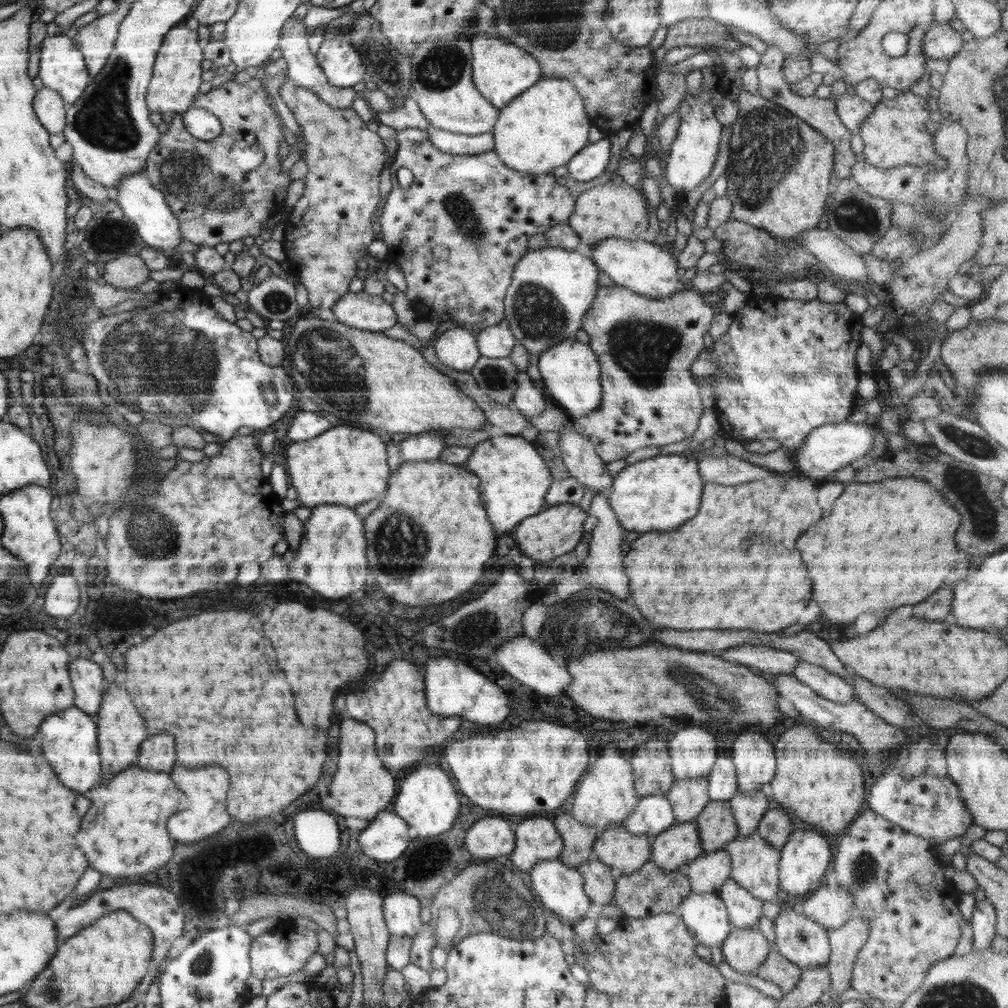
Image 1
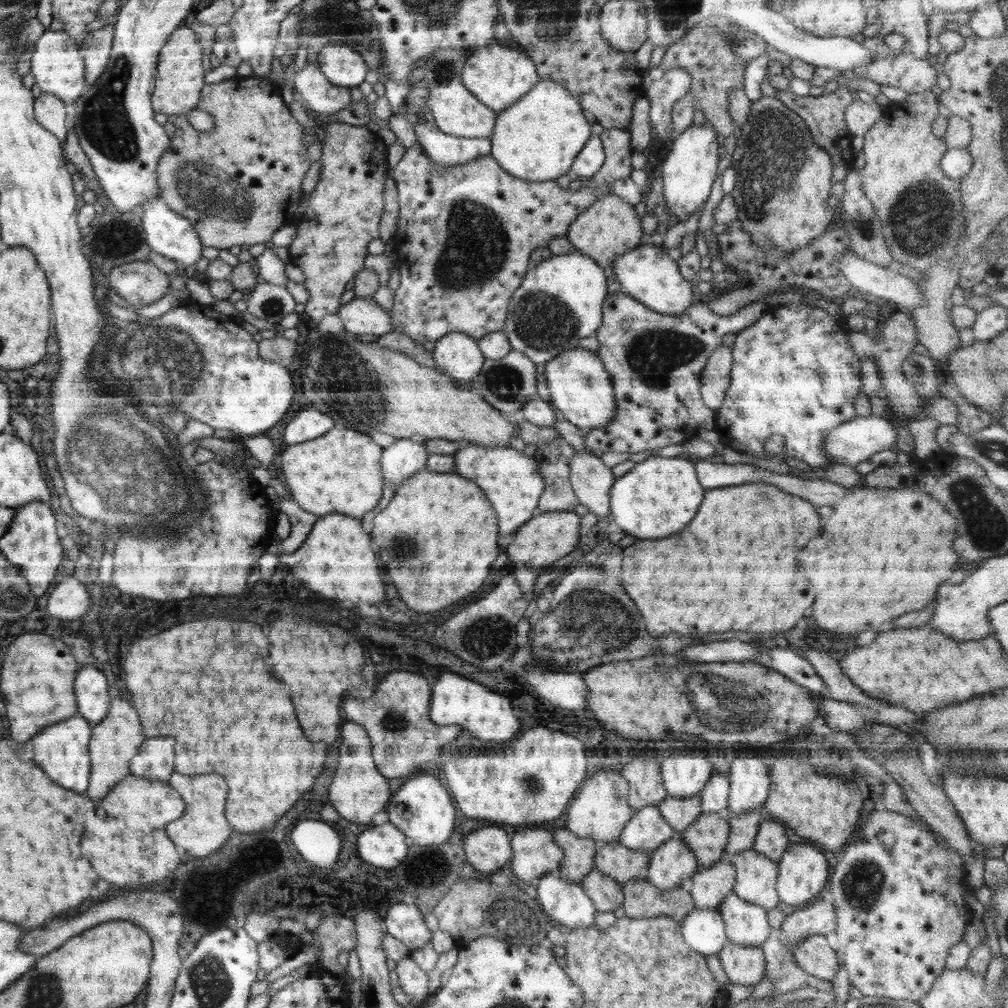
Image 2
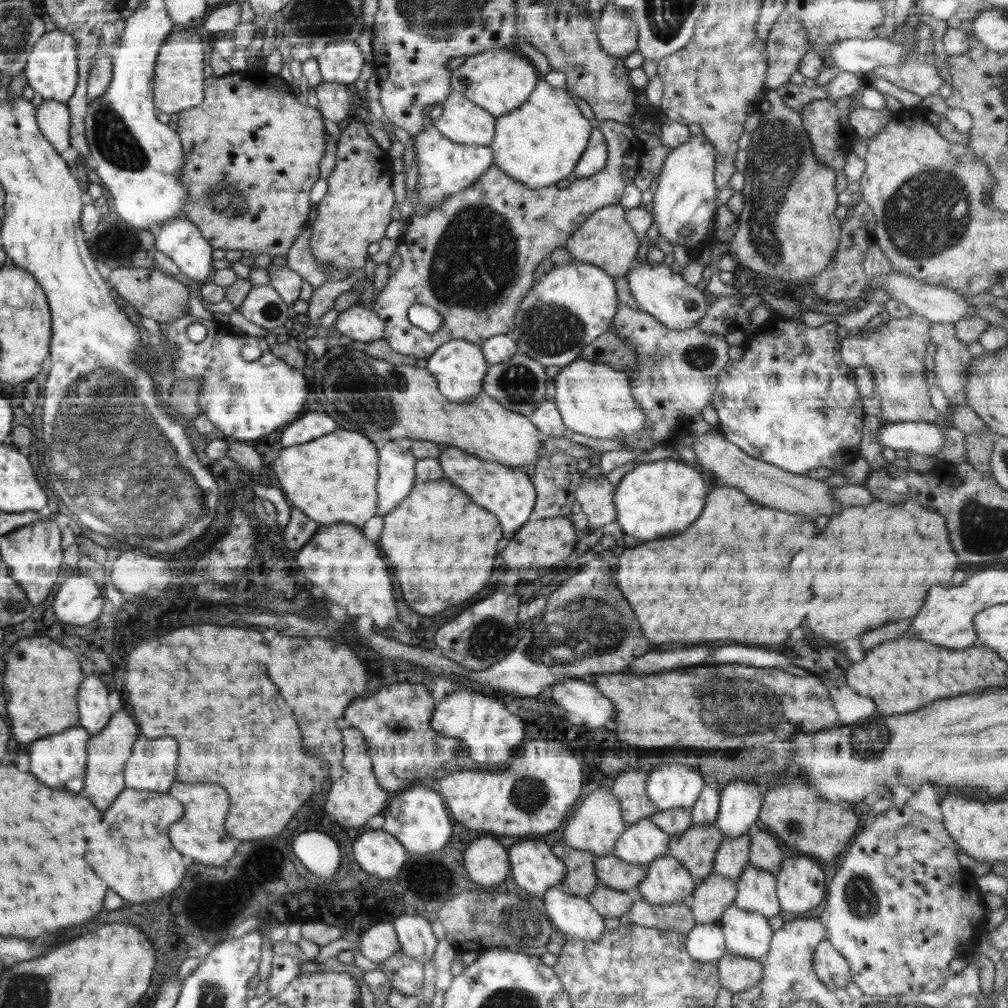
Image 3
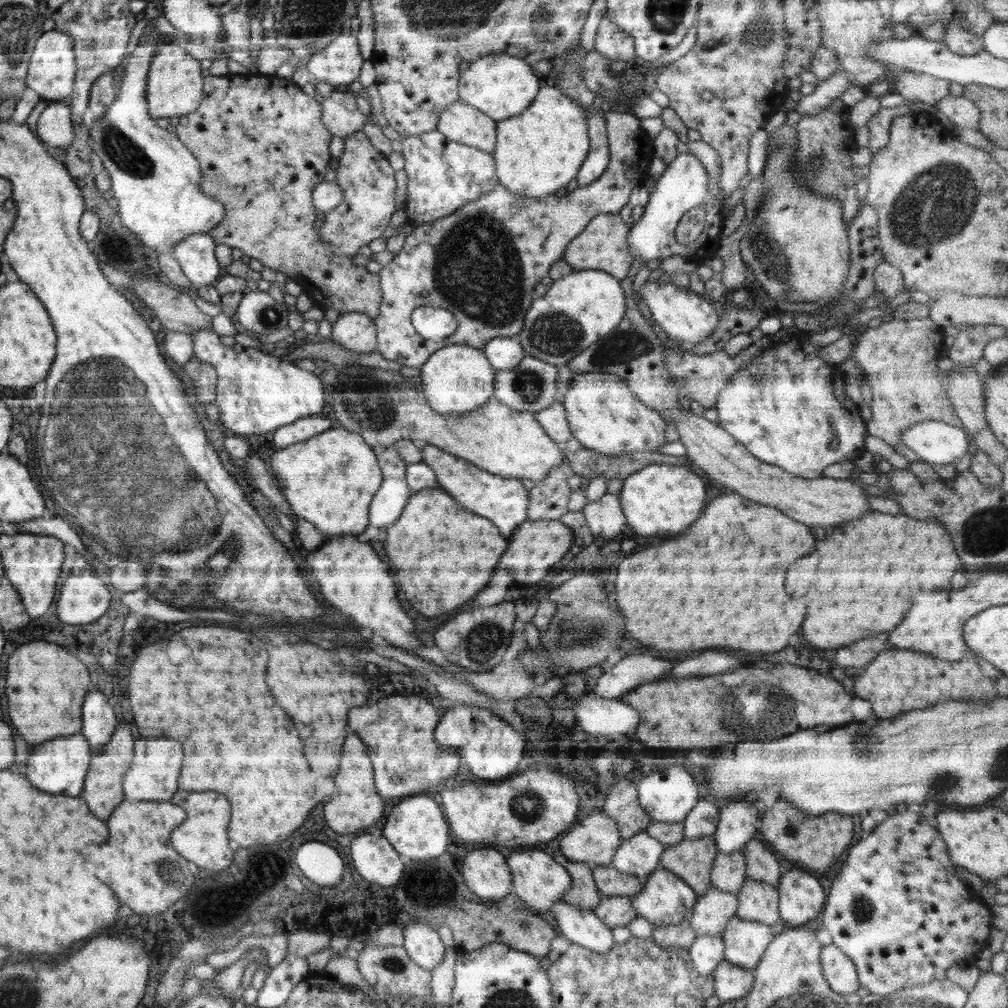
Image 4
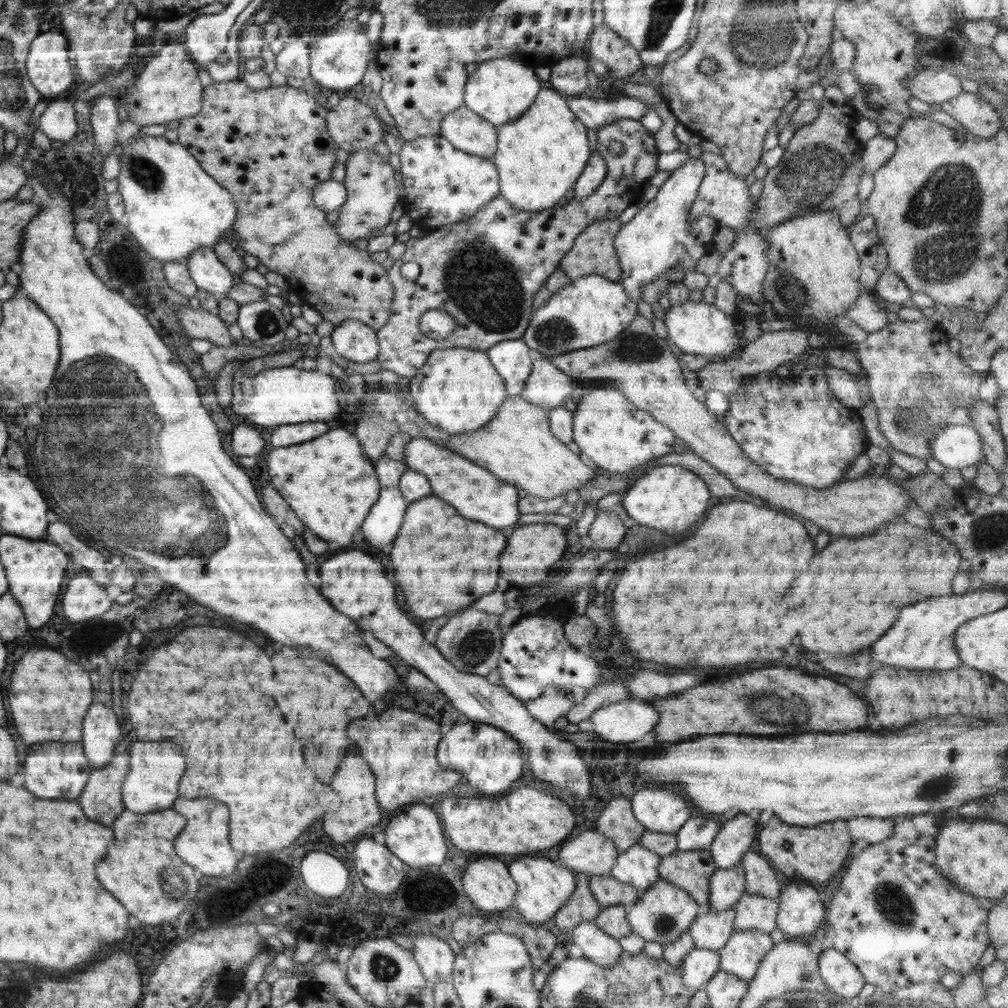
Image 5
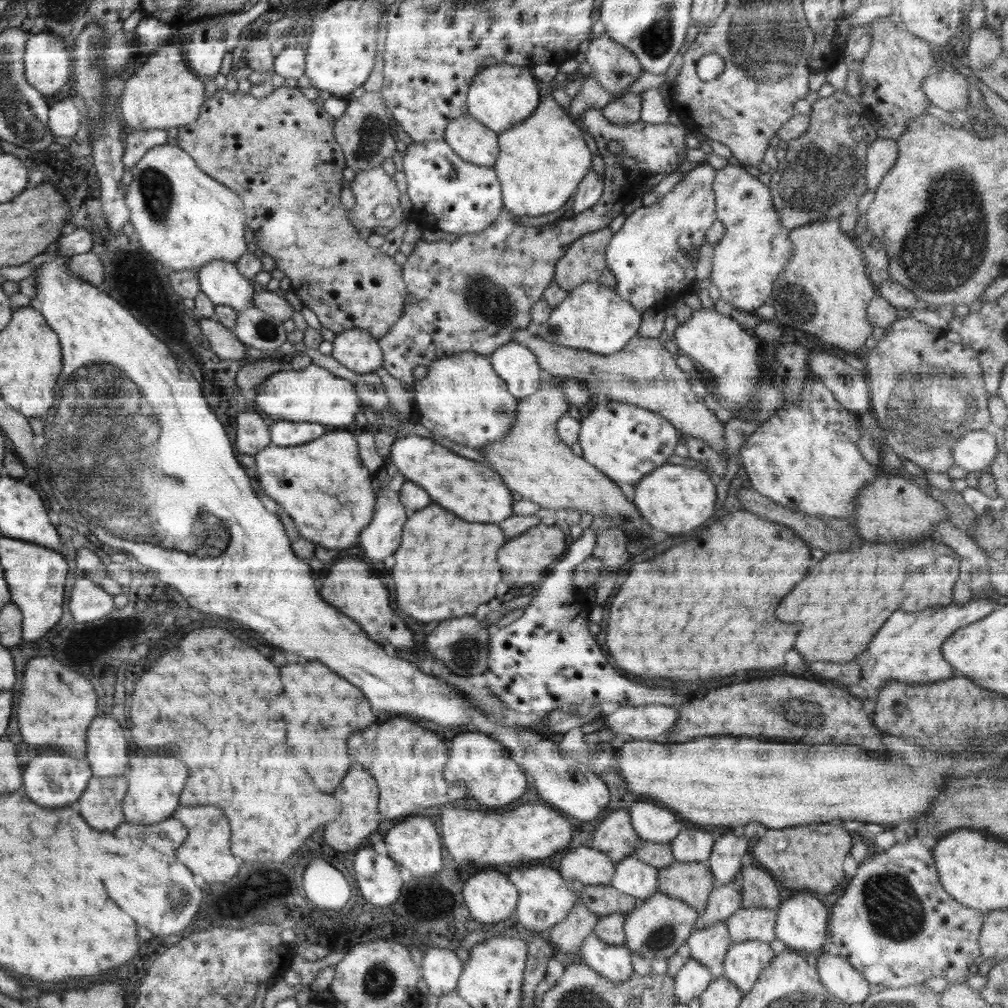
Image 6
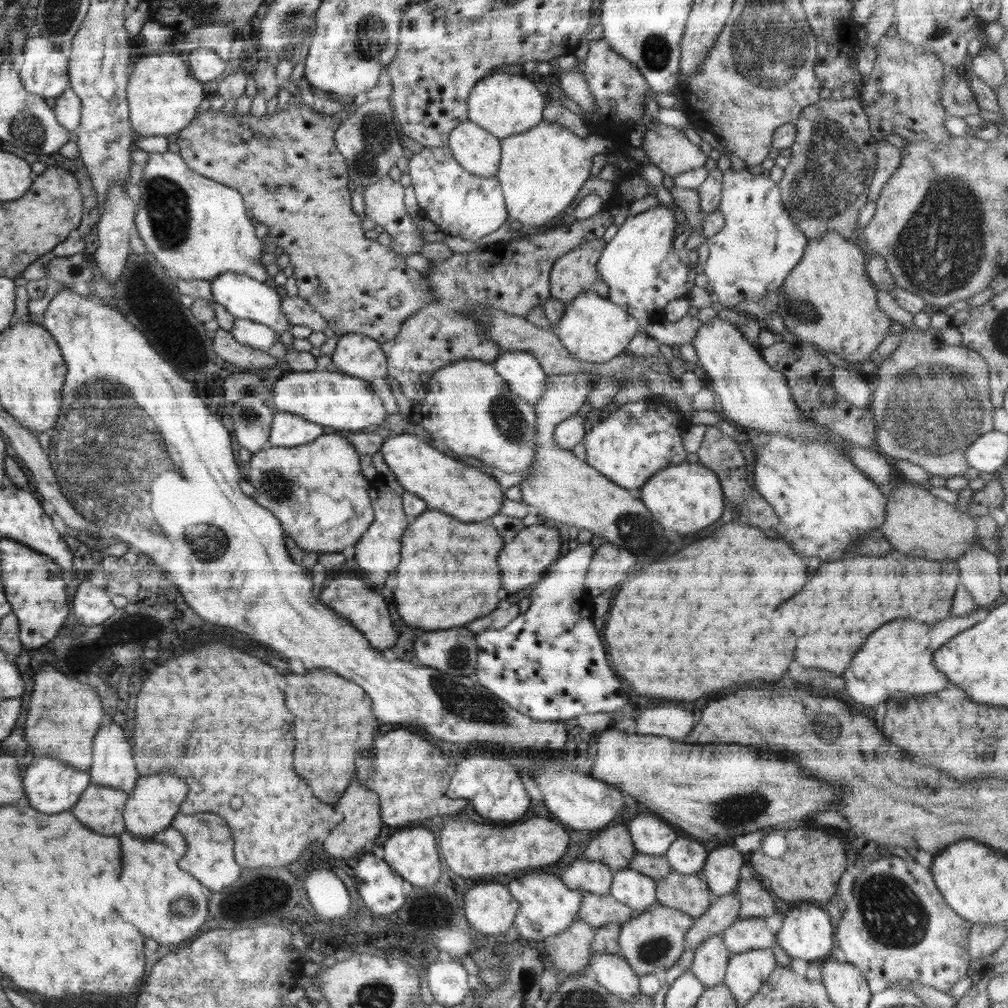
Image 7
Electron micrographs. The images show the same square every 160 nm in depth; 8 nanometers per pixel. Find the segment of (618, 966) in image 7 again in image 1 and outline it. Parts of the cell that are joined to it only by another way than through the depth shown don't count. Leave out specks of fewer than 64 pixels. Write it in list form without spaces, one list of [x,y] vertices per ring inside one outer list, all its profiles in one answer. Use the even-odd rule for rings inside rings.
[[[554,858],[550,861],[538,861],[538,864],[532,866],[528,876],[533,892],[540,899],[541,904],[556,913],[567,924],[577,923],[586,918],[586,913],[592,903],[584,891],[583,878],[577,868],[564,866],[559,858]]]

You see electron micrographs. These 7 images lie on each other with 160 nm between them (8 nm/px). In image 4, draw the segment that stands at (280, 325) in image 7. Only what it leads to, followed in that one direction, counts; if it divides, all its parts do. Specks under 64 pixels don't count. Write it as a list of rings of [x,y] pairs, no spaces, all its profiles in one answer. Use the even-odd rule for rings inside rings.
[[[208,233],[186,236],[174,247],[171,255],[179,262],[192,286],[214,285],[220,278],[220,266],[215,256],[215,239]]]

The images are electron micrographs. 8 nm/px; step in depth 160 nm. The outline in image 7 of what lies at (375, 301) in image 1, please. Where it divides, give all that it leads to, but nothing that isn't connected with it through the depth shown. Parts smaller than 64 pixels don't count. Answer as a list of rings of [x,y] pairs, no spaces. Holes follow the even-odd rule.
[[[363,334],[339,337],[331,362],[338,372],[367,381],[387,376],[387,357],[381,344]]]

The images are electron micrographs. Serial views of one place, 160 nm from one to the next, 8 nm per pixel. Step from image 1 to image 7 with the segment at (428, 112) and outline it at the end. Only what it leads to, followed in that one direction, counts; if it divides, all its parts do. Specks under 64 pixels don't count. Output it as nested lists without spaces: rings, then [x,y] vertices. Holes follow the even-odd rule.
[[[470,119],[450,131],[447,146],[470,174],[494,177],[500,168],[501,139]]]

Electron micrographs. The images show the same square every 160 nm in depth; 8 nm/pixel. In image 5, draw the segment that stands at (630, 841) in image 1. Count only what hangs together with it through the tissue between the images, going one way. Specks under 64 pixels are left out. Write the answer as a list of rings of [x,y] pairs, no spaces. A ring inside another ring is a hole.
[[[610,876],[589,877],[589,888],[592,896],[596,897],[596,902],[602,907],[616,905],[632,905],[637,902],[638,892],[636,888],[622,884]]]

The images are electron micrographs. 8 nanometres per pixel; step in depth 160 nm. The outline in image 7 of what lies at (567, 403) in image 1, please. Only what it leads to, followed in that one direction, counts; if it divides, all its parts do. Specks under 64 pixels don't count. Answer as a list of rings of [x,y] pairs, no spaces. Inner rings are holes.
[[[649,400],[625,403],[608,417],[598,420],[584,435],[585,461],[622,488],[643,487],[657,472],[687,462],[688,452],[681,440],[682,433],[689,426],[689,420],[682,419],[680,414],[668,410],[664,404],[654,404]]]

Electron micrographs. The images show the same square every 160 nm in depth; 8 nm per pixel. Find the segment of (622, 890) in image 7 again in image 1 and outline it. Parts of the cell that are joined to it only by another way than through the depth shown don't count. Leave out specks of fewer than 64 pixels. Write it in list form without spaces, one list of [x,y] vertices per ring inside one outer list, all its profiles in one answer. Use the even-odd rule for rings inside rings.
[[[664,793],[639,797],[637,807],[625,818],[623,825],[632,834],[646,834],[651,839],[675,823],[672,805]]]

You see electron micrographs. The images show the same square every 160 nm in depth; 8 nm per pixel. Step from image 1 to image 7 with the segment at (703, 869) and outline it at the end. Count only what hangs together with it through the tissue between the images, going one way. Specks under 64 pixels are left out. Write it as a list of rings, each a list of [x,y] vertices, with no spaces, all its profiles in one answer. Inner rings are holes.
[[[723,935],[711,936],[695,948],[690,970],[705,988],[723,985],[729,957]]]

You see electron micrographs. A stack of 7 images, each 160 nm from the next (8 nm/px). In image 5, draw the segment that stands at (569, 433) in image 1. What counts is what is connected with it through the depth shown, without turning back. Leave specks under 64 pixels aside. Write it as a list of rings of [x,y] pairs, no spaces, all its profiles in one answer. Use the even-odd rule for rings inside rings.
[[[597,511],[595,521],[590,525],[587,544],[594,550],[614,550],[618,544],[622,542],[622,538],[626,534],[626,527],[622,524],[622,520],[614,511]]]

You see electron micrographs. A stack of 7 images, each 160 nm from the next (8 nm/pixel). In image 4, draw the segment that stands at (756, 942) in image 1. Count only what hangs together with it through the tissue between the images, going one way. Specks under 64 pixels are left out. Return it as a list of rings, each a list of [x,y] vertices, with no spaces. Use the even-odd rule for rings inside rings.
[[[724,960],[711,974],[714,994],[724,1004],[730,1000],[746,997],[754,983],[754,971]]]

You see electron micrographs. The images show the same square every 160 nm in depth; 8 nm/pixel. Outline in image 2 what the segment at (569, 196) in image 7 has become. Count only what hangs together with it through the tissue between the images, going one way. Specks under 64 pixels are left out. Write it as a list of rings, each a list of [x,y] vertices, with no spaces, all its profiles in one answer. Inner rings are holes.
[[[550,79],[541,80],[520,100],[497,113],[489,136],[490,155],[505,172],[532,182],[566,175],[592,135],[591,124],[586,120],[579,101],[561,84]]]

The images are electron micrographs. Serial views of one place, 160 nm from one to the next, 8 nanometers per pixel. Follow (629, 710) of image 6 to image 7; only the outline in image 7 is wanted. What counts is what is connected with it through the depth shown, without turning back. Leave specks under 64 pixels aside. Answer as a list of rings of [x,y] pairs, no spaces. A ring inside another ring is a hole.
[[[656,706],[643,710],[636,718],[638,734],[656,734],[684,740],[694,728],[694,718],[686,710],[674,706]]]

